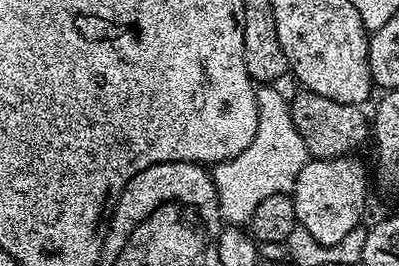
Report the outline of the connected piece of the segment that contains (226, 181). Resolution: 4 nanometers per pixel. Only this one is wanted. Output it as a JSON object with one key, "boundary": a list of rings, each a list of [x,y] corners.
{"boundary":[[[263,86],[256,91],[257,134],[241,154],[224,160],[213,168],[215,193],[219,196],[218,211],[232,225],[243,226],[256,215],[259,205],[266,200],[279,198],[282,192],[294,193],[297,174],[307,164],[309,153],[301,134],[291,117],[288,97],[278,92],[278,87]]]}

